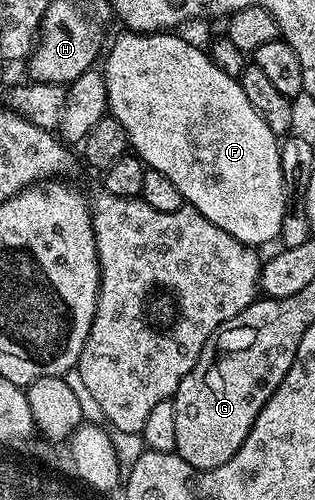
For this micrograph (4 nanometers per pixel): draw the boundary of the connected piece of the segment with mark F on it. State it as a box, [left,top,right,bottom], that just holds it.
[102,30,288,249]

